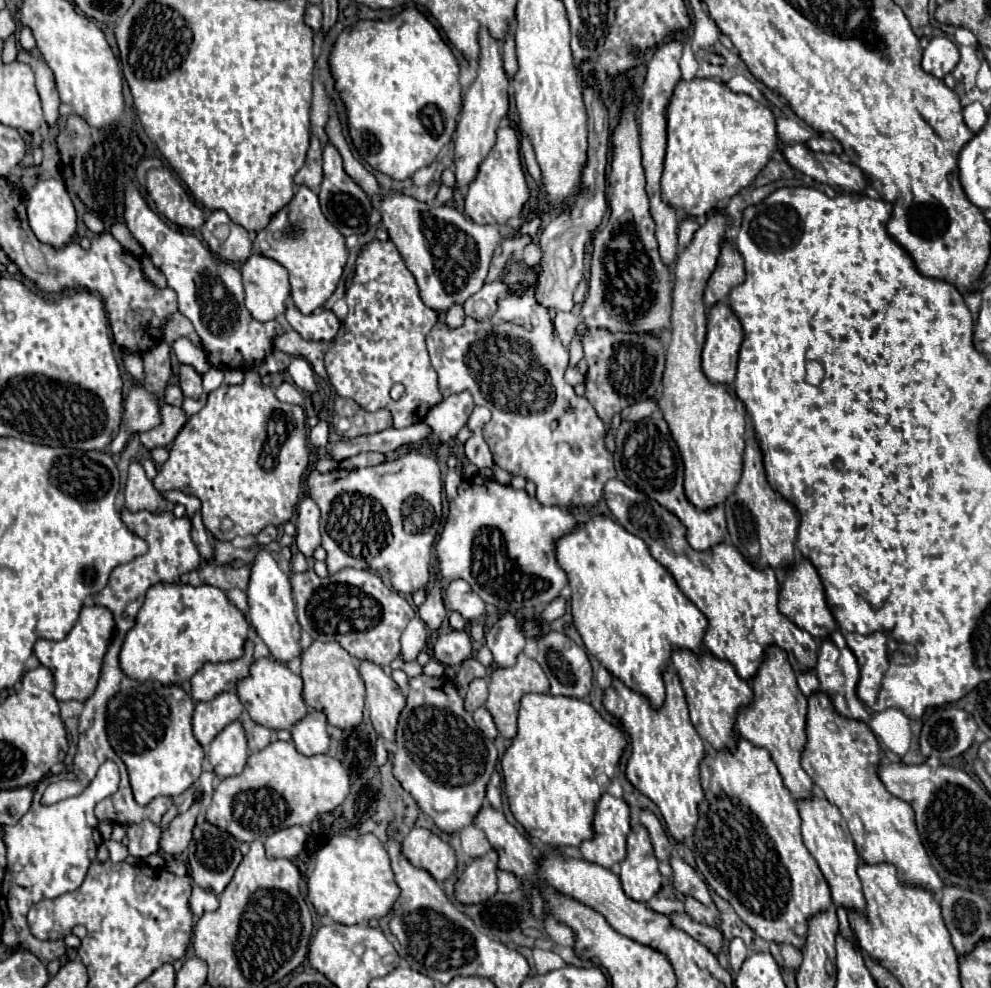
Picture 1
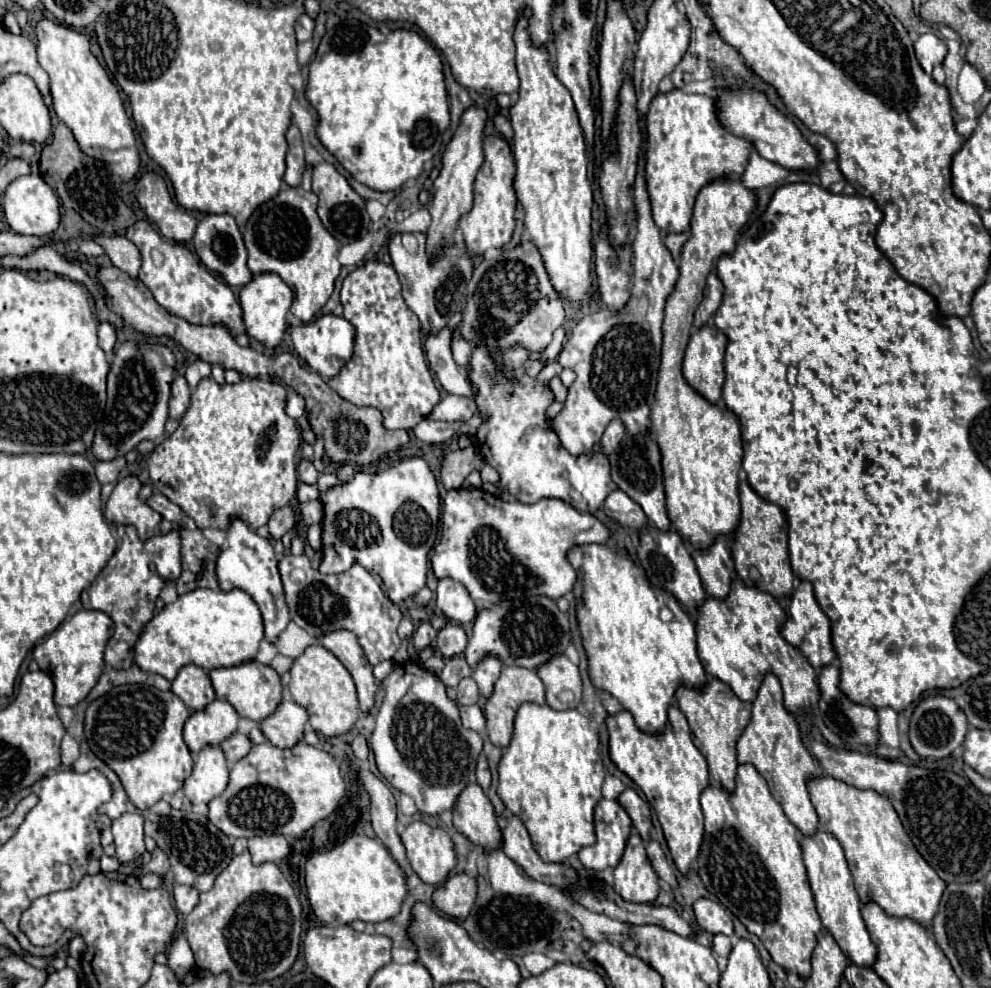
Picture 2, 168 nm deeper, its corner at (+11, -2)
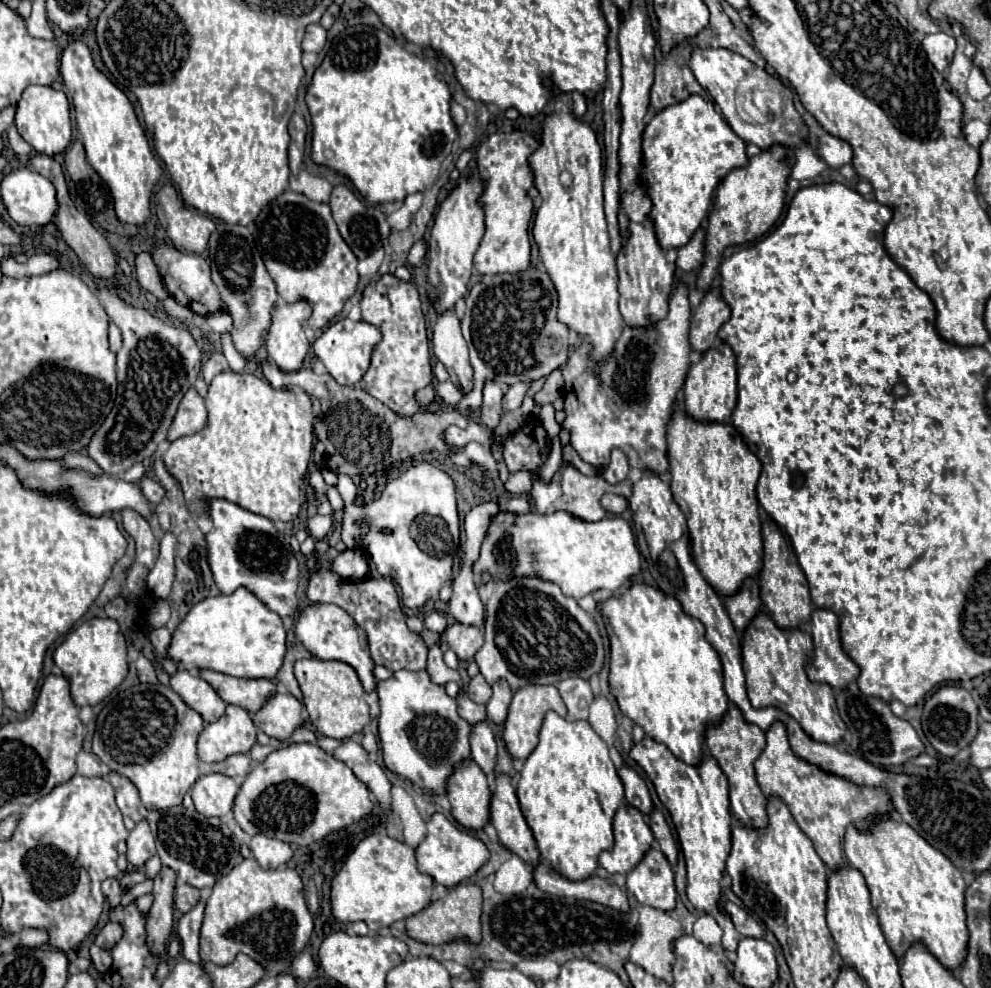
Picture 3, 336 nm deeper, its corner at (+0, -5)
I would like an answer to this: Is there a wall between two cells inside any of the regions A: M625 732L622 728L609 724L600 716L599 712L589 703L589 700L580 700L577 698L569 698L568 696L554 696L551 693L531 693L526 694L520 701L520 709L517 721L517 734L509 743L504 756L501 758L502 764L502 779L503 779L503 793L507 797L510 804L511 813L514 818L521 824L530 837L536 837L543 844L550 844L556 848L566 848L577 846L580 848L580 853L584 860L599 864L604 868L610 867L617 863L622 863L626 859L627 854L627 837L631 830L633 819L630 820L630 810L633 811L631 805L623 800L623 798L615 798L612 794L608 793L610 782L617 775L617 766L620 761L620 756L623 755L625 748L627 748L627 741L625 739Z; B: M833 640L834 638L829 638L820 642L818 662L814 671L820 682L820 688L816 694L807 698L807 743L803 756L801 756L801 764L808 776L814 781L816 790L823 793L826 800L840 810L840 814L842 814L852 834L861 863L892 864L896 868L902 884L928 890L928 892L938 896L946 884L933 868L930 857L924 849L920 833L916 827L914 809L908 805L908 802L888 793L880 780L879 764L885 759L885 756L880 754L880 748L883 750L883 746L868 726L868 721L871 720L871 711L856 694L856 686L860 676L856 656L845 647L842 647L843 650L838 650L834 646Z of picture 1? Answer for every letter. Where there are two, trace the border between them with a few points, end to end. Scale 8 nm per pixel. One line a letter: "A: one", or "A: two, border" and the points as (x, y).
A: two, border (607, 793), (605, 792), (599, 798), (595, 806), (592, 818), (593, 835), (578, 846)
B: two, border (819, 691), (822, 691), (827, 696), (837, 713), (843, 717), (850, 717), (867, 723)

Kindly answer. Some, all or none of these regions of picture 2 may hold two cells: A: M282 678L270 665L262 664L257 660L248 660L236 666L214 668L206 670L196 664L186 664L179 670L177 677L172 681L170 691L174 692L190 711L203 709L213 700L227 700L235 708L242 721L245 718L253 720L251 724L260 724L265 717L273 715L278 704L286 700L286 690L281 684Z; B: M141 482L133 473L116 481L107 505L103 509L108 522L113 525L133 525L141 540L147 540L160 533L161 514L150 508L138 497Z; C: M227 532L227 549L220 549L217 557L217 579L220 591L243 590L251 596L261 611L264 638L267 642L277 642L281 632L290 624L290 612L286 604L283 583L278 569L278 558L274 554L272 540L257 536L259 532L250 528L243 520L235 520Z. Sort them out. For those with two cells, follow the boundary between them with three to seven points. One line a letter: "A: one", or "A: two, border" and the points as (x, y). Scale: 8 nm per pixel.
A: two, border (208, 670), (207, 673), (216, 698)
B: one
C: one

